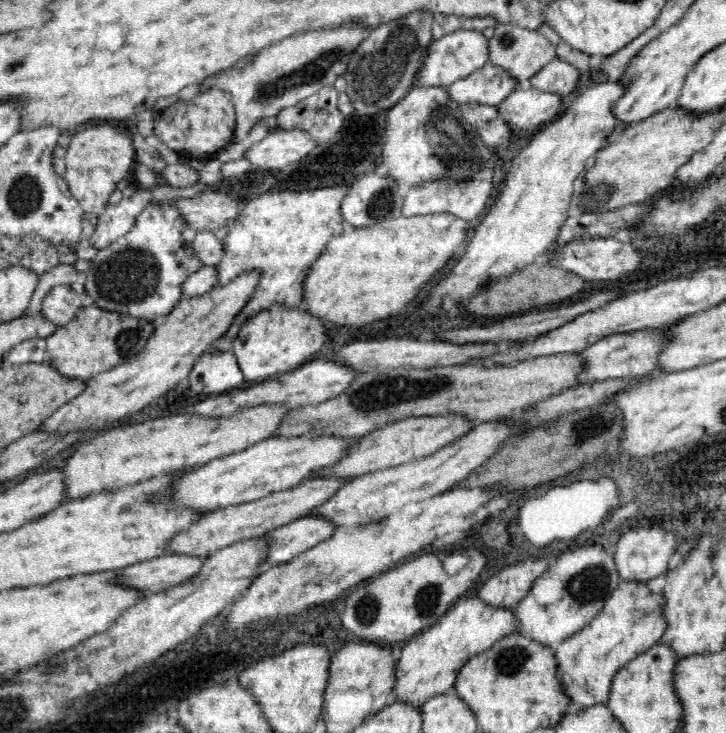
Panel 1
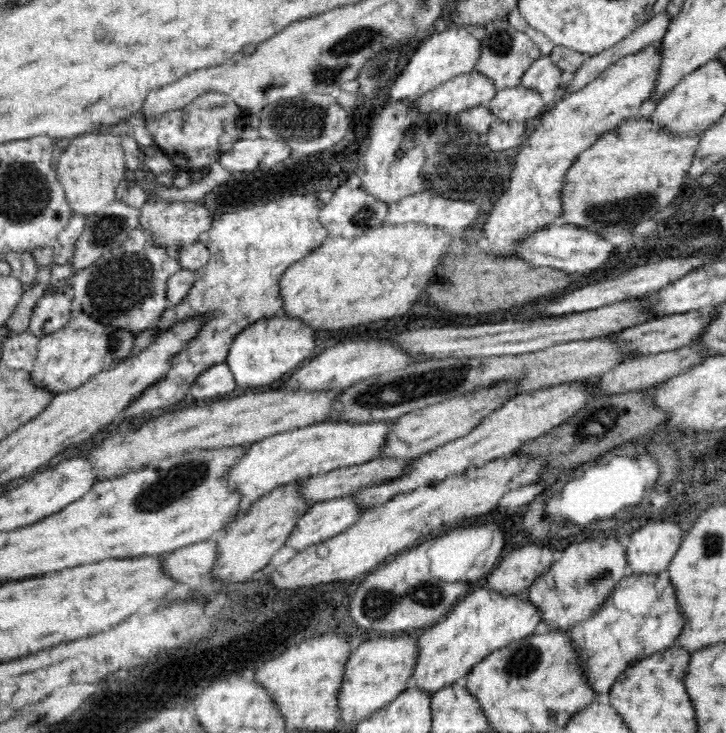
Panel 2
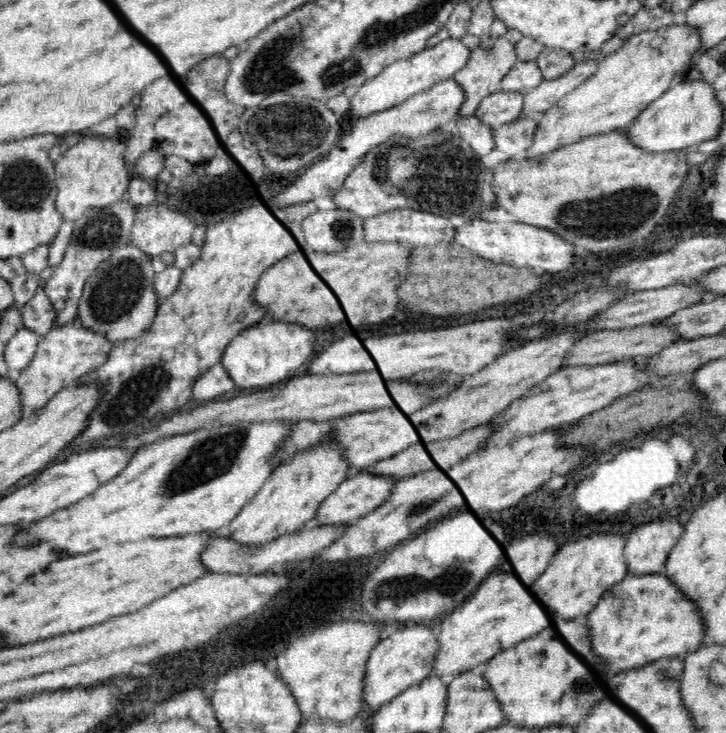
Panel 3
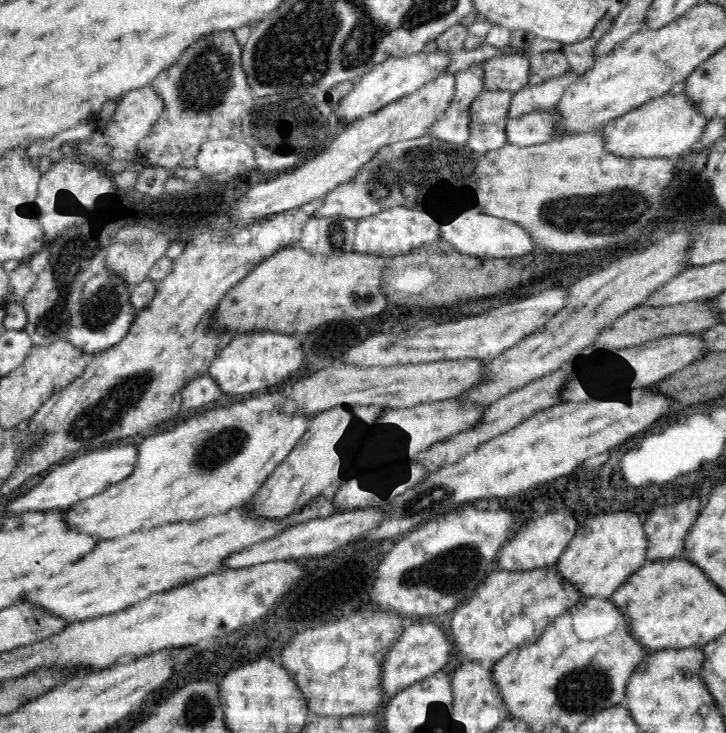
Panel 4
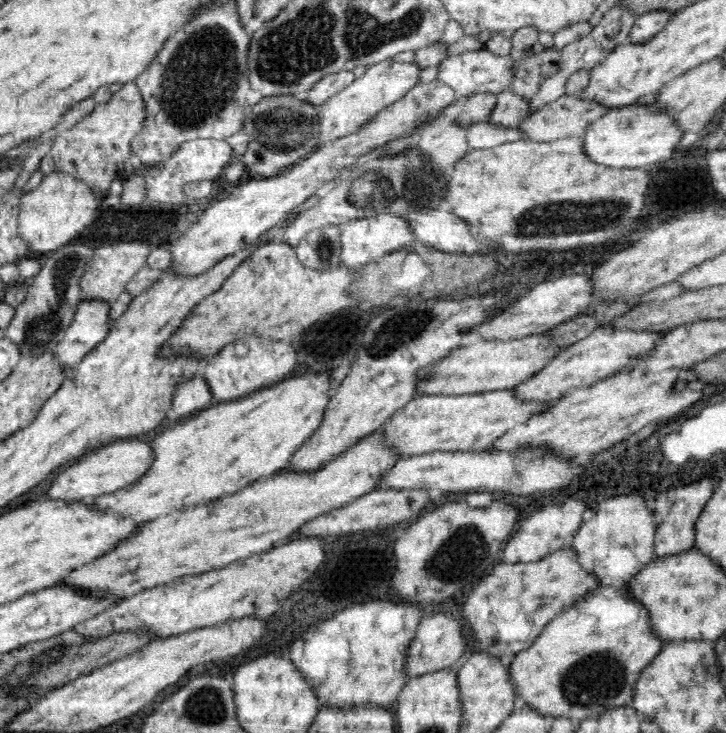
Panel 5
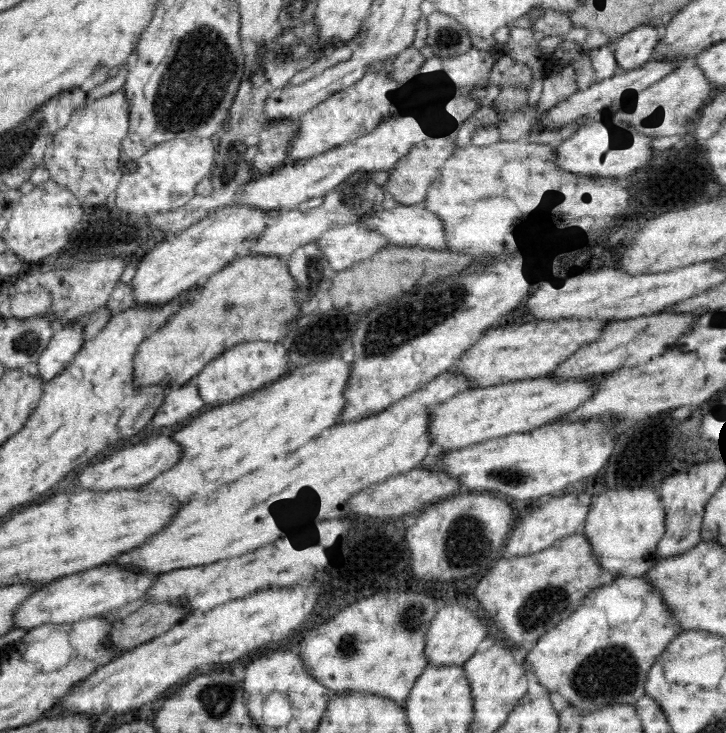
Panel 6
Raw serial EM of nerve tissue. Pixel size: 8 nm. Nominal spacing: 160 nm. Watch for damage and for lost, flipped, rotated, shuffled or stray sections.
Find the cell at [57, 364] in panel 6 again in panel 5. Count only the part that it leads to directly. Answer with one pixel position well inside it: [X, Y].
[91, 324]

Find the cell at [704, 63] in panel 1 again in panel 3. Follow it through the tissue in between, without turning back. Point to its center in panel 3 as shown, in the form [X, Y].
[687, 114]

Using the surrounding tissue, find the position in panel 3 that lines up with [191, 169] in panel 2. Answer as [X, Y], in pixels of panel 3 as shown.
[200, 162]

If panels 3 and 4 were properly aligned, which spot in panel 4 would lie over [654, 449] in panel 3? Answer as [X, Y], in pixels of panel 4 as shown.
[661, 443]

